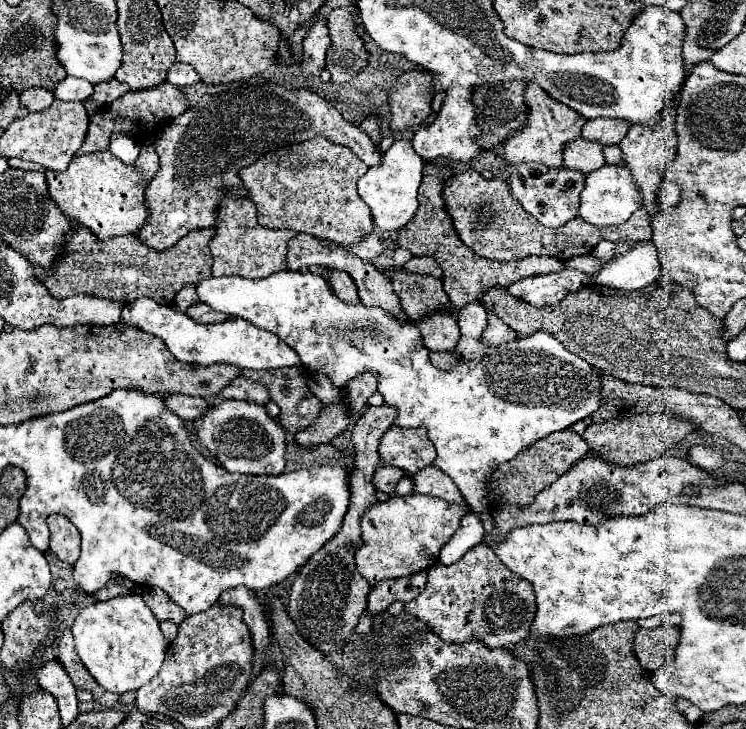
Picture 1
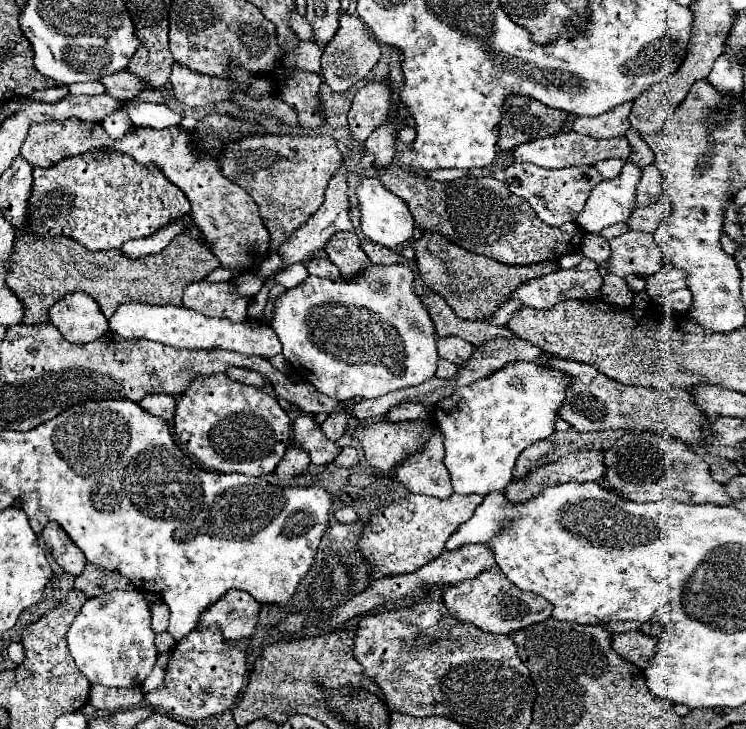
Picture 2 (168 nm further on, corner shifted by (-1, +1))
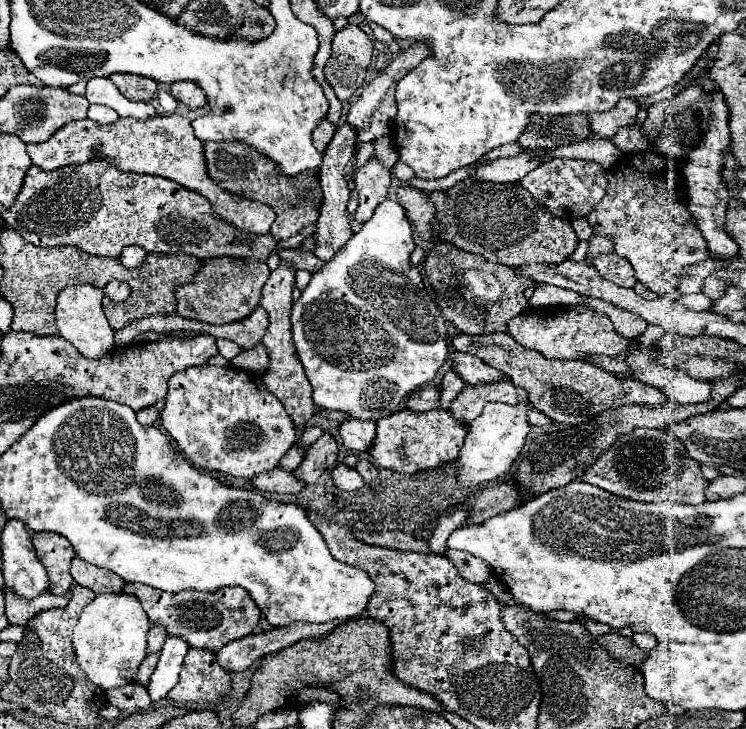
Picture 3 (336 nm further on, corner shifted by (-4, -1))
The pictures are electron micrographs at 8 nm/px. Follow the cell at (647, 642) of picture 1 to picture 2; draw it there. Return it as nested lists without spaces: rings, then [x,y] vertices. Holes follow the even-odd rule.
[[[643,631],[619,633],[619,635],[613,635],[613,649],[623,659],[629,659],[633,665],[645,669],[647,661],[653,655],[653,639]]]

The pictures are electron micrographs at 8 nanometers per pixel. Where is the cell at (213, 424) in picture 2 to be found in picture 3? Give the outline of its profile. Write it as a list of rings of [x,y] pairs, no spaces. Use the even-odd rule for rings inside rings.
[[[198,365],[174,373],[160,421],[196,467],[244,479],[274,469],[296,437],[284,405],[266,389],[262,377],[234,367]]]

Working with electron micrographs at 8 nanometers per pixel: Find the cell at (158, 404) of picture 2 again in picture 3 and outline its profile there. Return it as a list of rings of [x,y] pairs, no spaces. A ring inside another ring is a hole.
[[[146,407],[146,409],[142,409],[142,411],[136,413],[136,419],[138,419],[138,423],[142,423],[142,425],[152,425],[158,417],[160,417],[160,413],[158,413],[156,407]]]

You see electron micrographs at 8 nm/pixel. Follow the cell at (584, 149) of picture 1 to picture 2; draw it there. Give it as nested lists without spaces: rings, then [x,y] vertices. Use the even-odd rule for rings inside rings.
[[[567,131],[567,133],[557,133],[553,137],[545,137],[545,139],[535,139],[533,143],[525,143],[519,145],[513,151],[513,161],[529,161],[535,163],[539,167],[547,167],[547,169],[559,169],[559,167],[571,167],[571,165],[597,165],[603,159],[611,159],[611,157],[623,157],[627,159],[631,153],[631,147],[627,143],[625,137],[615,137],[615,139],[595,139],[595,137],[587,137],[575,131]]]

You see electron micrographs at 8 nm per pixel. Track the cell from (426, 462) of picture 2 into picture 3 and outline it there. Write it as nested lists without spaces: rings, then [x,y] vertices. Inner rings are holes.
[[[402,409],[376,423],[374,445],[370,445],[368,453],[378,467],[398,473],[416,473],[424,469],[434,469],[442,463],[456,459],[464,445],[464,437],[466,427],[458,423],[446,409],[434,409],[426,413]]]

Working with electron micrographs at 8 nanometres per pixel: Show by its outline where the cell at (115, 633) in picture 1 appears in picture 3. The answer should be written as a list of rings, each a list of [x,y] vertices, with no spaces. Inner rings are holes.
[[[126,593],[98,595],[84,607],[78,625],[74,627],[72,643],[78,665],[84,669],[88,679],[102,689],[114,689],[132,683],[140,663],[146,657],[148,629],[150,621],[136,597]]]

